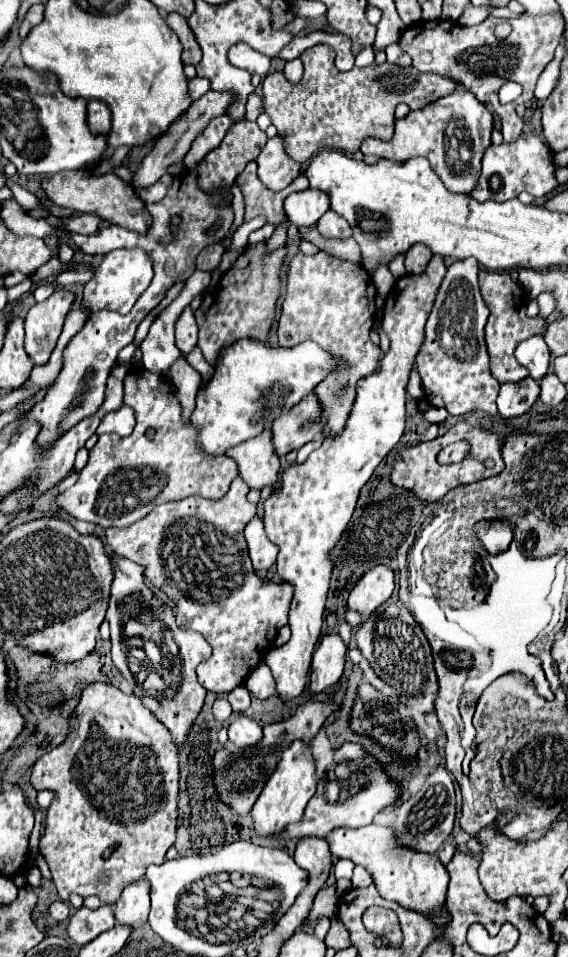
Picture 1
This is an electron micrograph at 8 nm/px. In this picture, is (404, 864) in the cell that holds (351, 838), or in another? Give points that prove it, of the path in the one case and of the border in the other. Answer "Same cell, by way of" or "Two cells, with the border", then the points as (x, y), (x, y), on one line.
Same cell, by way of (378, 857)

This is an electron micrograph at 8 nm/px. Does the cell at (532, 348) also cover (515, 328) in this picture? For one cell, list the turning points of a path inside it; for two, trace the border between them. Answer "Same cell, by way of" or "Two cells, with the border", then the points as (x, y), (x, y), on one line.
Two cells, with the border (521, 364), (517, 361), (515, 355), (516, 348), (522, 342), (525, 342), (525, 339), (533, 338), (535, 335), (544, 336)

